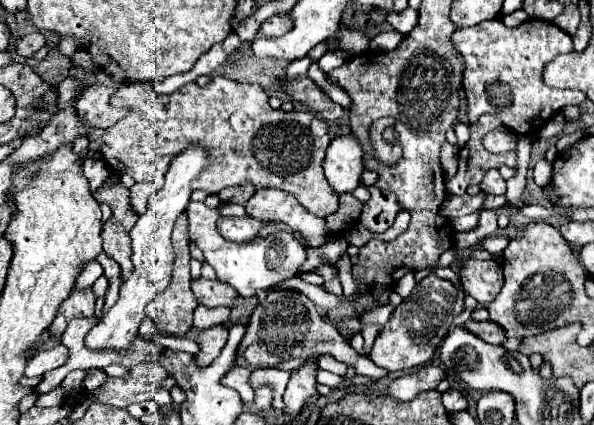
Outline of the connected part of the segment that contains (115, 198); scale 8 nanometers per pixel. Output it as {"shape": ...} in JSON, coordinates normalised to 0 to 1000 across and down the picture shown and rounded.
{"shape":[[[200,431],[194,440],[170,445],[157,459],[163,473],[177,473],[187,487],[187,511],[173,525],[173,544],[170,544],[173,591],[204,624],[207,647],[217,647],[217,638],[224,638],[217,544],[231,520],[231,501],[221,496],[217,445],[210,445]]]}

